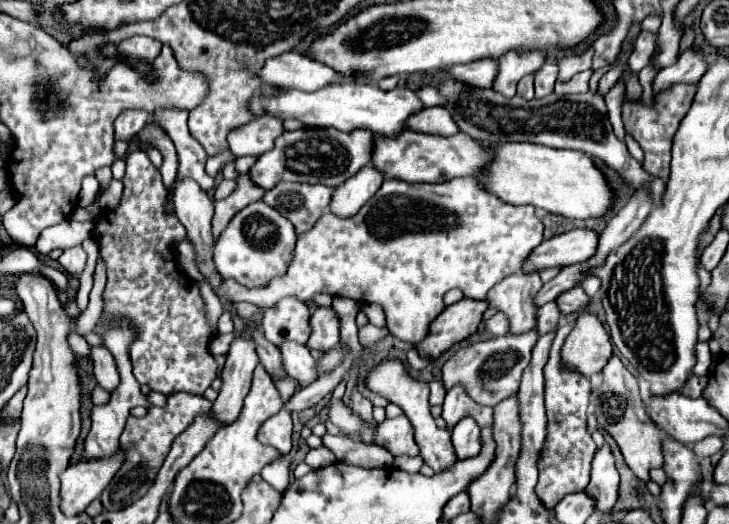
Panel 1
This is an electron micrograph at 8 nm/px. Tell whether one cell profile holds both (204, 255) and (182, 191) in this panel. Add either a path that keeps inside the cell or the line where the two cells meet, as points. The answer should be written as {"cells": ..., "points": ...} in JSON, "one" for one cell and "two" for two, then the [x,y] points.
{"cells":"one","points":[[203,253]]}

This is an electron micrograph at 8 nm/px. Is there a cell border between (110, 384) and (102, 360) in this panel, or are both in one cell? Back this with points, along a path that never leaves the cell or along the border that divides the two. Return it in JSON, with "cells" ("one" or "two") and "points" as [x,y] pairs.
{"cells":"one","points":[[107,372]]}

